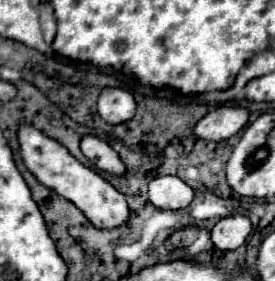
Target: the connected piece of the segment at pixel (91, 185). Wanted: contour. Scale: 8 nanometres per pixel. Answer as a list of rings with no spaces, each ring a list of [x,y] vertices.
[[[28,123],[20,125],[18,141],[20,141],[22,159],[26,167],[30,169],[30,173],[34,173],[38,181],[42,181],[46,187],[54,189],[58,195],[72,201],[96,229],[116,229],[128,221],[130,209],[122,193],[118,193],[96,171],[92,171],[90,167],[84,167],[78,159],[74,159],[58,141],[50,139],[48,135],[44,135],[42,131],[34,129]]]

